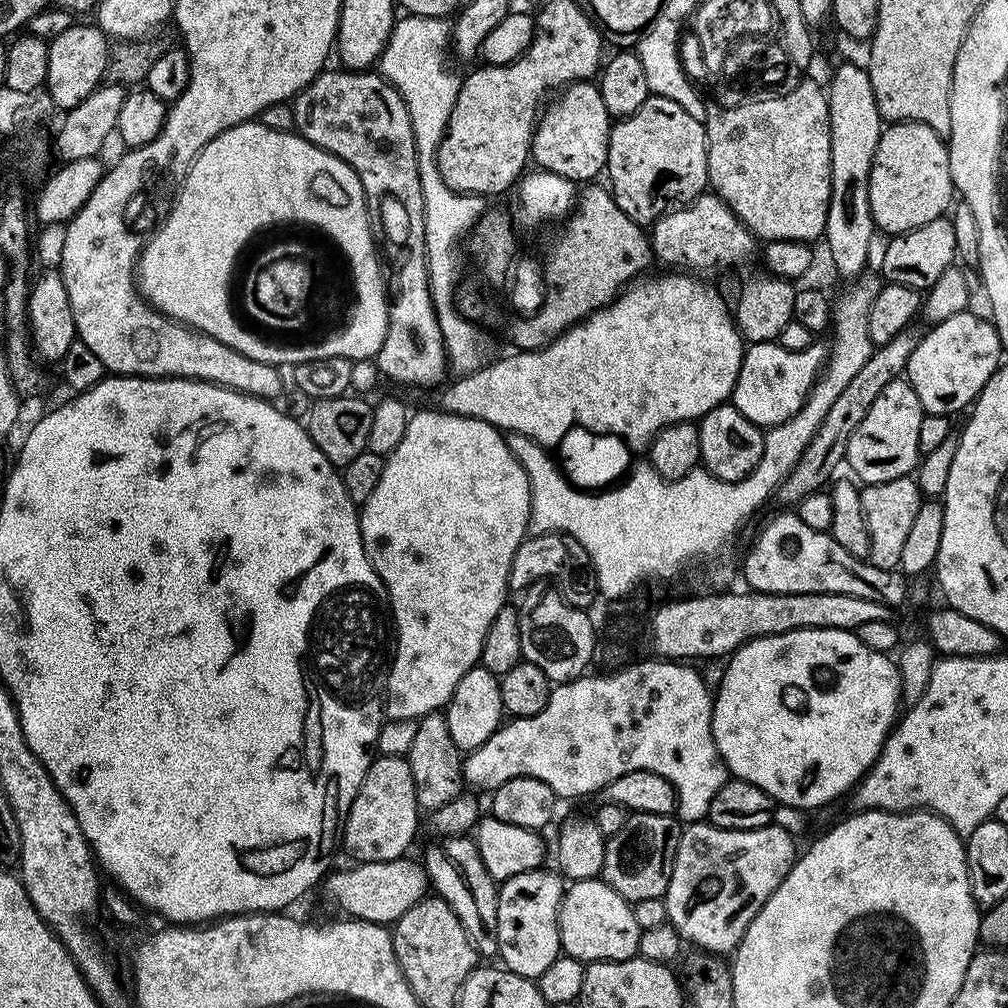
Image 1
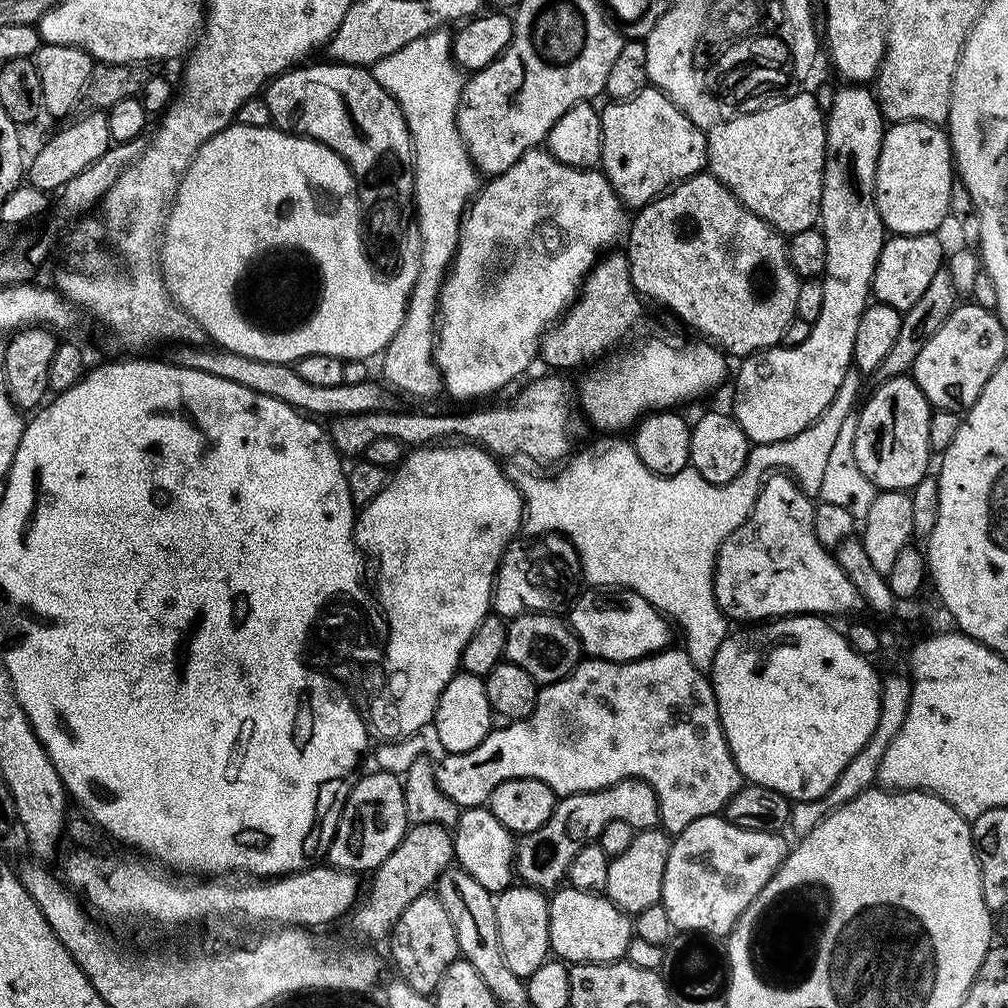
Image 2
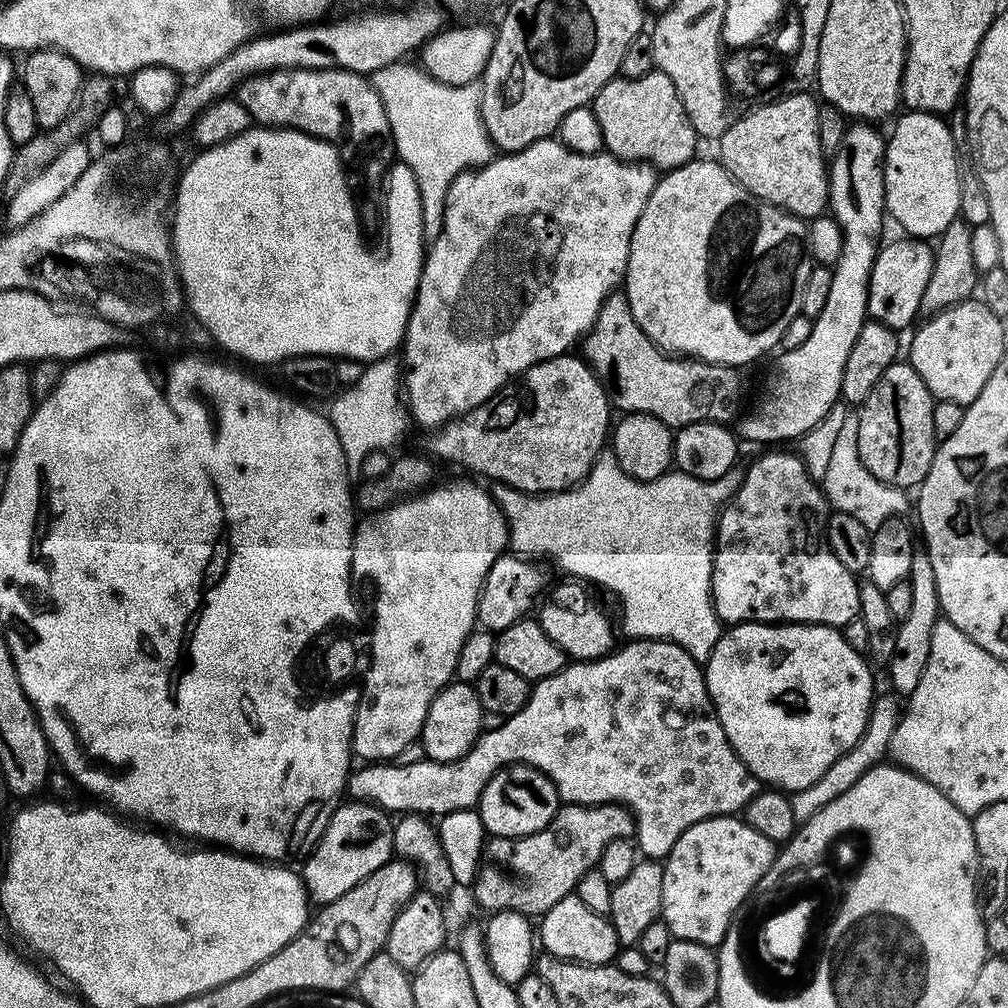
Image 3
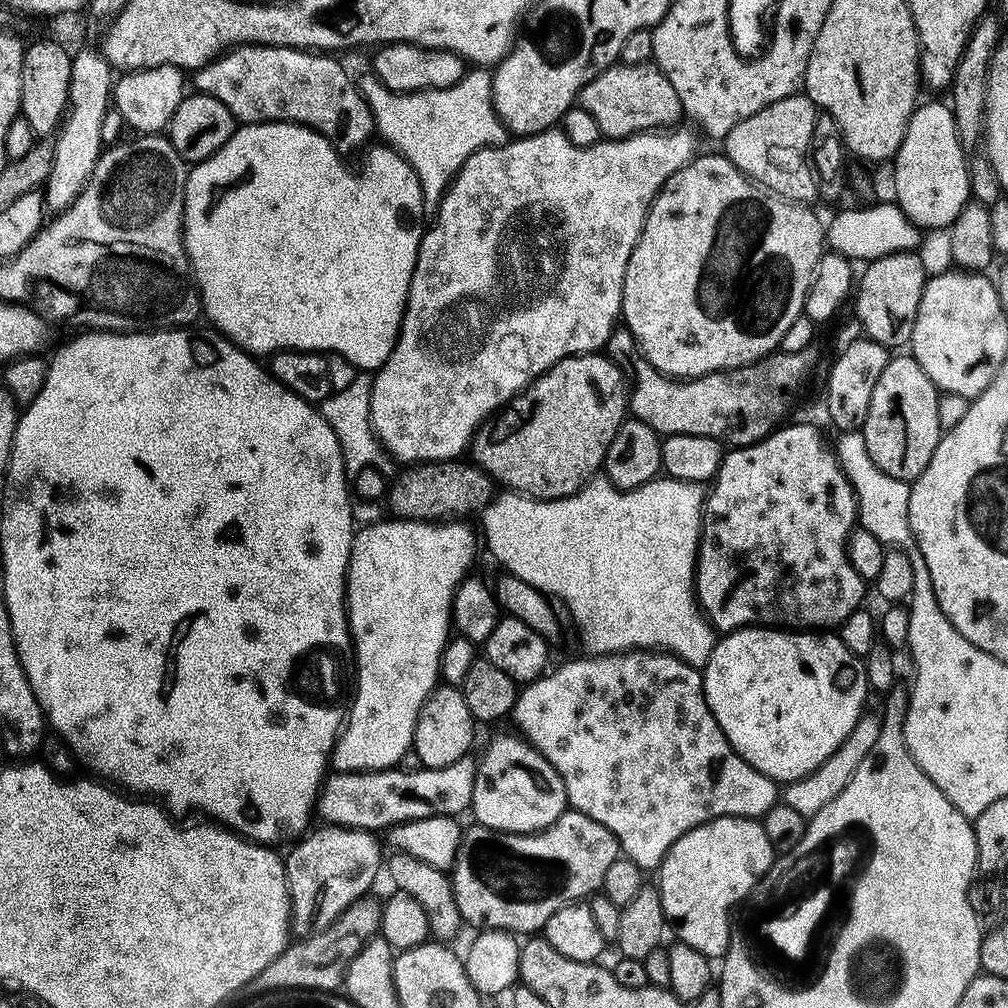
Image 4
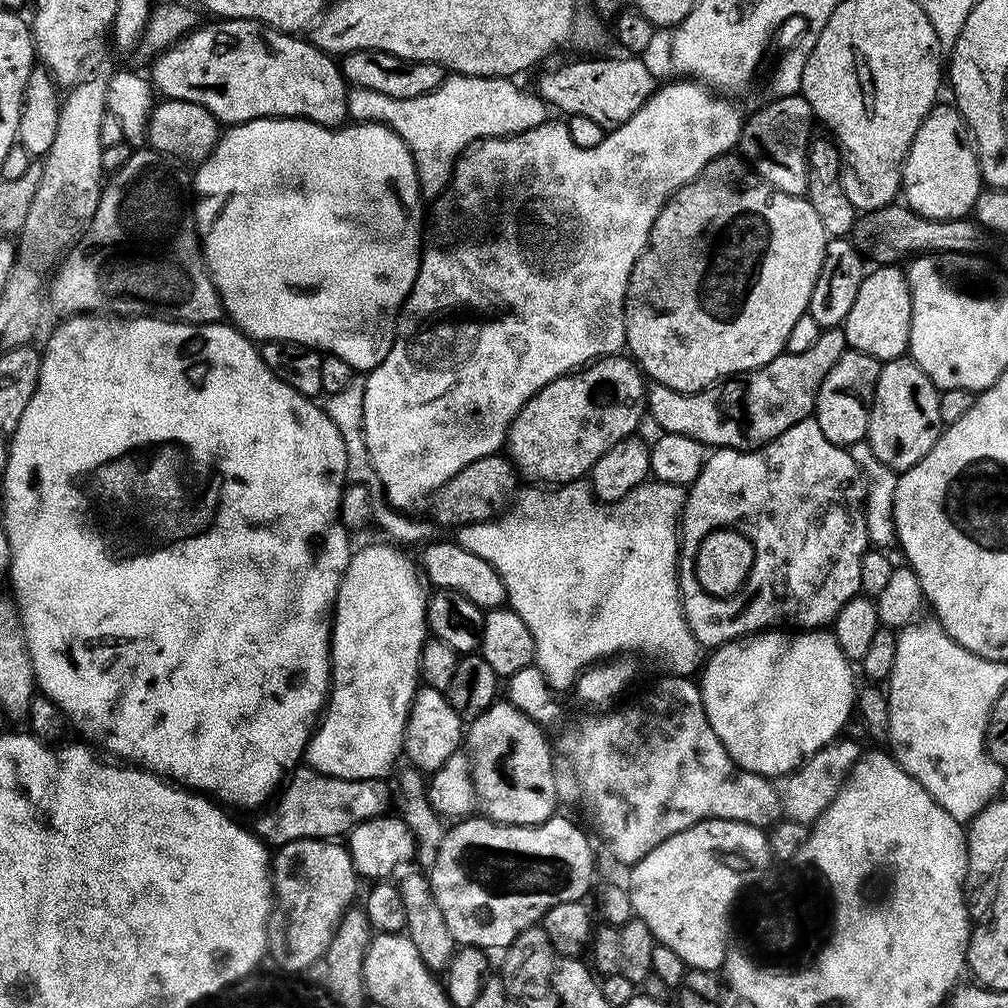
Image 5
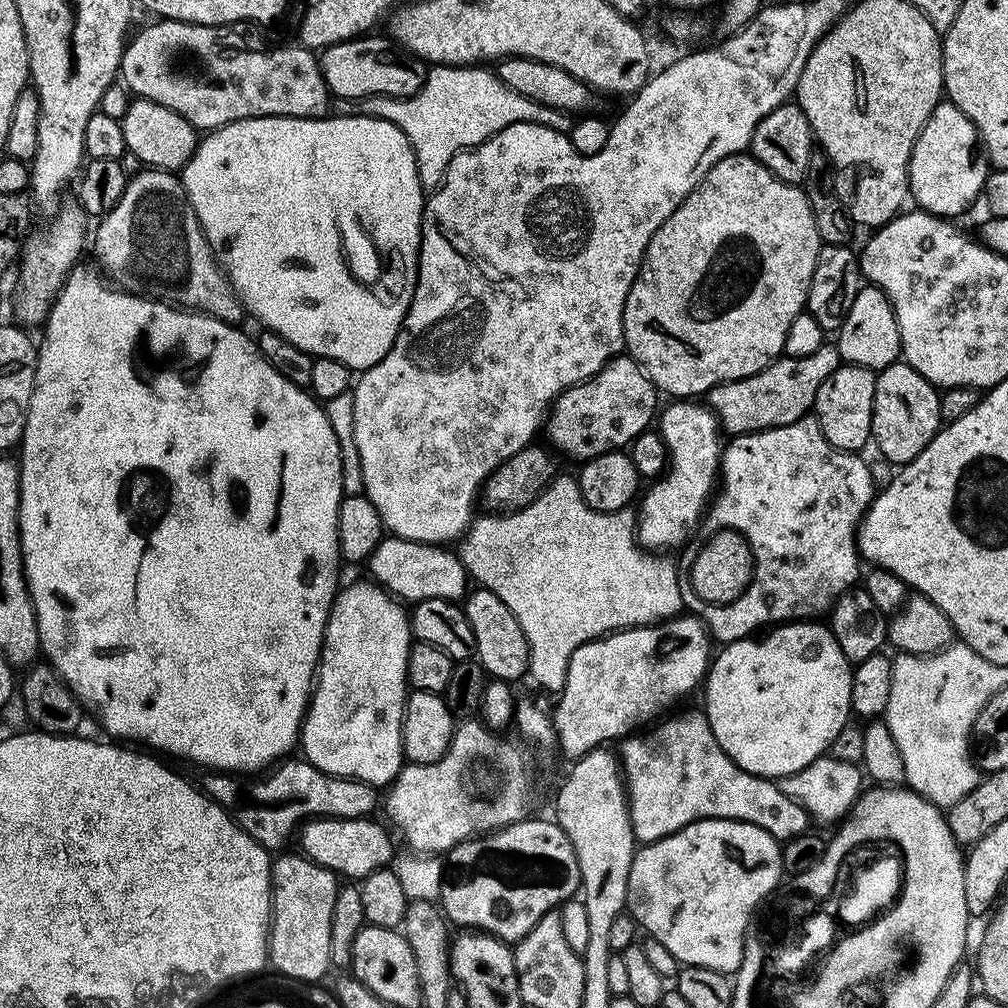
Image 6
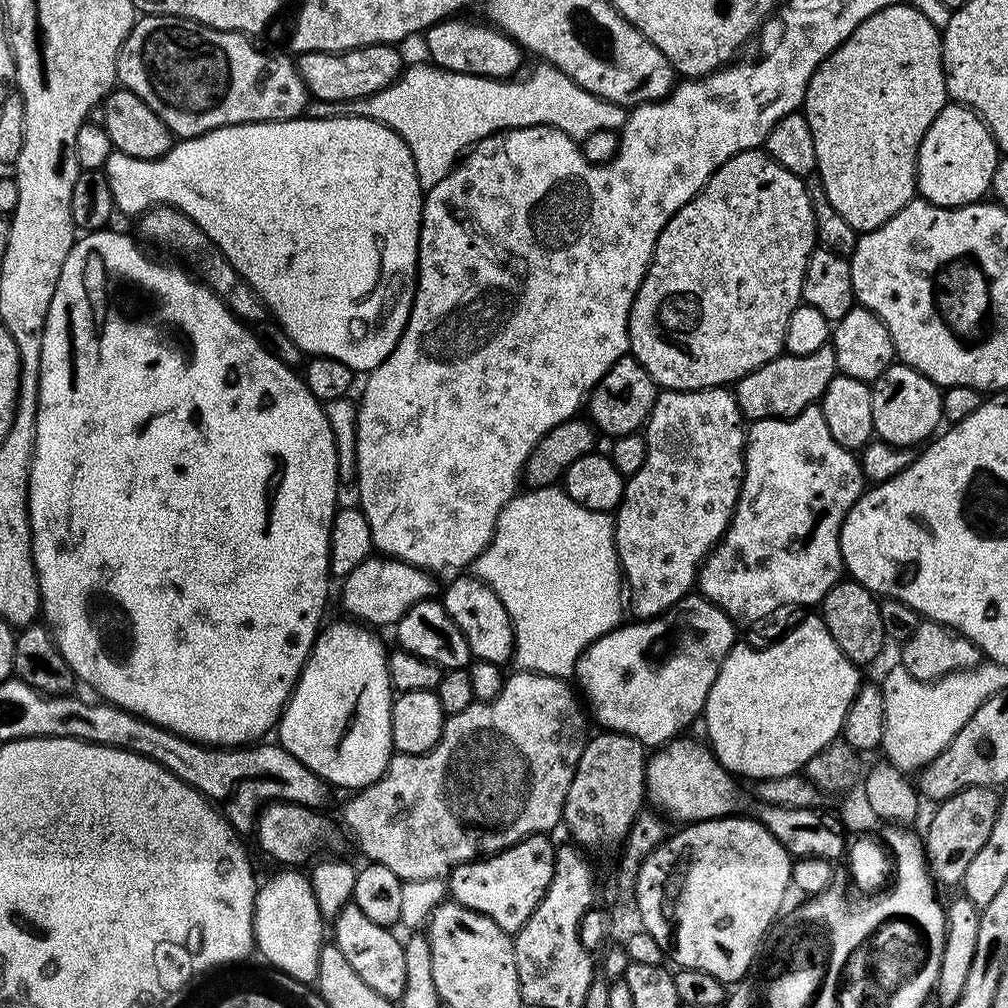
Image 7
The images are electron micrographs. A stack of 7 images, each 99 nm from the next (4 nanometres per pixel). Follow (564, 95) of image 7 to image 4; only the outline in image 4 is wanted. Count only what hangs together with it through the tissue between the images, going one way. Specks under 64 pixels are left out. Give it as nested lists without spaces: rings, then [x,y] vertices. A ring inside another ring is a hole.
[[[469,71],[454,86],[429,92],[391,92],[377,76],[359,77],[361,95],[372,111],[372,123],[383,143],[399,152],[420,183],[425,213],[435,213],[445,190],[466,158],[480,148],[507,144],[510,133],[492,105],[492,72]]]

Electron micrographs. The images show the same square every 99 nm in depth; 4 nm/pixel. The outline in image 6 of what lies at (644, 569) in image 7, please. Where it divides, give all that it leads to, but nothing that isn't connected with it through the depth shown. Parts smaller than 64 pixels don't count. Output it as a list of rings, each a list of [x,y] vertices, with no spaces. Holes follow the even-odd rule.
[[[680,398],[675,402],[668,402],[672,404],[663,405],[662,411],[658,416],[658,431],[660,433],[660,437],[664,440],[664,445],[666,446],[666,450],[668,451],[668,467],[664,469],[662,475],[659,478],[653,479],[651,481],[652,484],[646,491],[639,497],[638,505],[640,504],[640,508],[638,507],[638,515],[636,517],[636,538],[641,548],[645,550],[651,550],[653,553],[660,554],[665,550],[664,548],[676,548],[675,550],[683,549],[684,545],[688,543],[689,540],[692,539],[693,532],[696,531],[700,526],[700,521],[710,503],[710,497],[713,495],[714,489],[718,484],[718,477],[720,475],[720,454],[722,451],[722,439],[720,440],[720,436],[722,437],[722,429],[720,426],[719,420],[716,418],[716,413],[712,411],[711,408],[708,407],[707,403],[697,402],[692,398]]]

